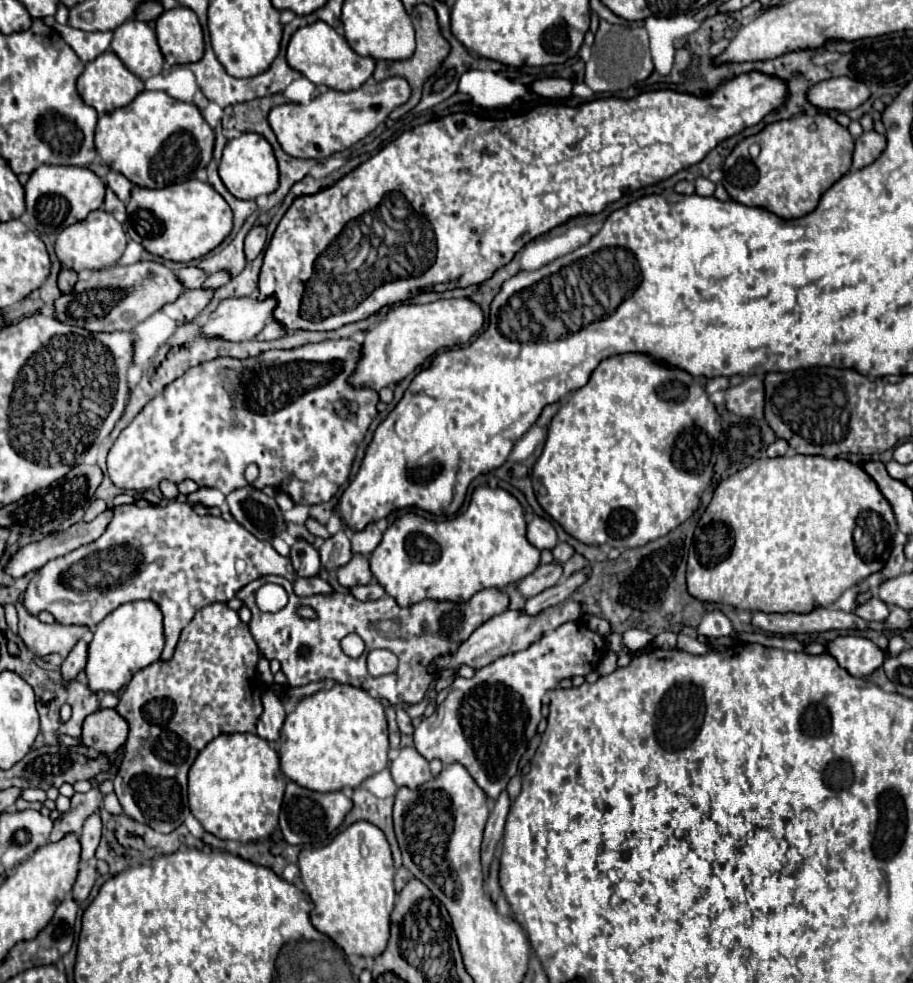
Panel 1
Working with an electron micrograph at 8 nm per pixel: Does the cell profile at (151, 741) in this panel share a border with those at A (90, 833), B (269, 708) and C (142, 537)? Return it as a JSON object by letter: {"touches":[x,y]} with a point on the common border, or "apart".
{"A":"apart","B":{"touches":[262,709]},"C":{"touches":[189,622]}}

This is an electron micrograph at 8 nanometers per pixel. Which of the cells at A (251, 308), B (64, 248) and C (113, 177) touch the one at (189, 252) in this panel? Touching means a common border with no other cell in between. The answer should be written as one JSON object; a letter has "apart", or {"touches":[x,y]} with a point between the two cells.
{"A":"apart","B":{"touches":[126,231]},"C":{"touches":[130,194]}}

